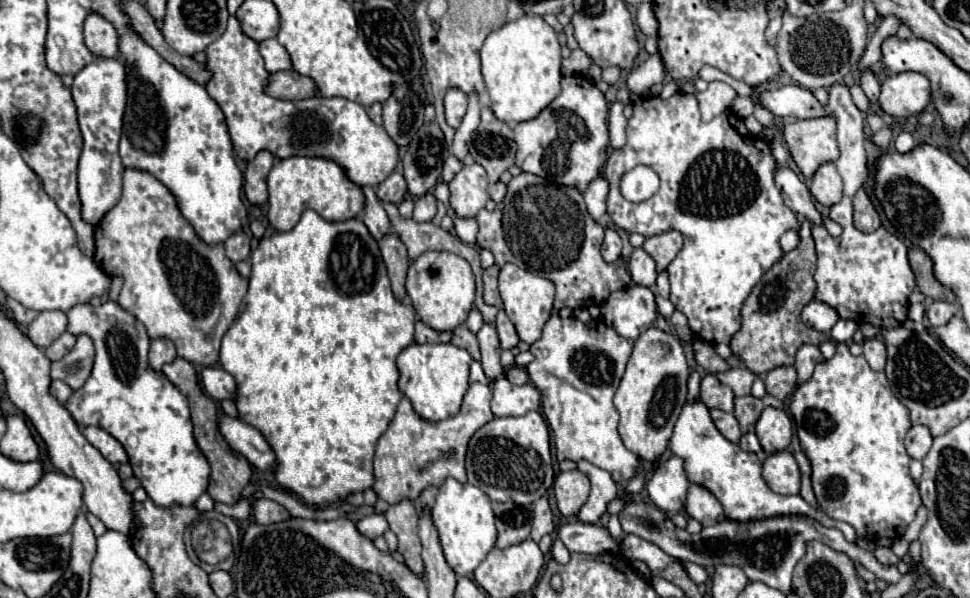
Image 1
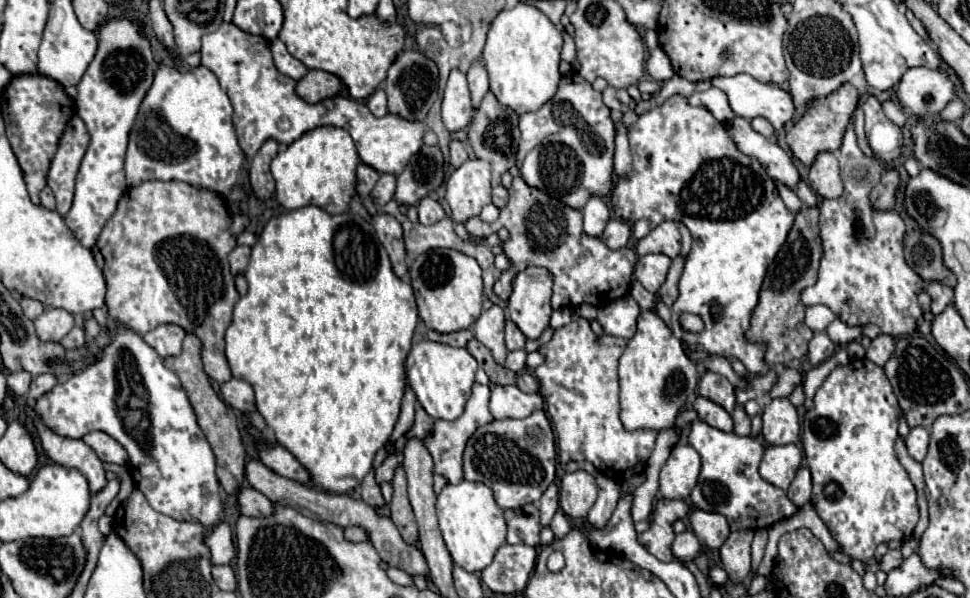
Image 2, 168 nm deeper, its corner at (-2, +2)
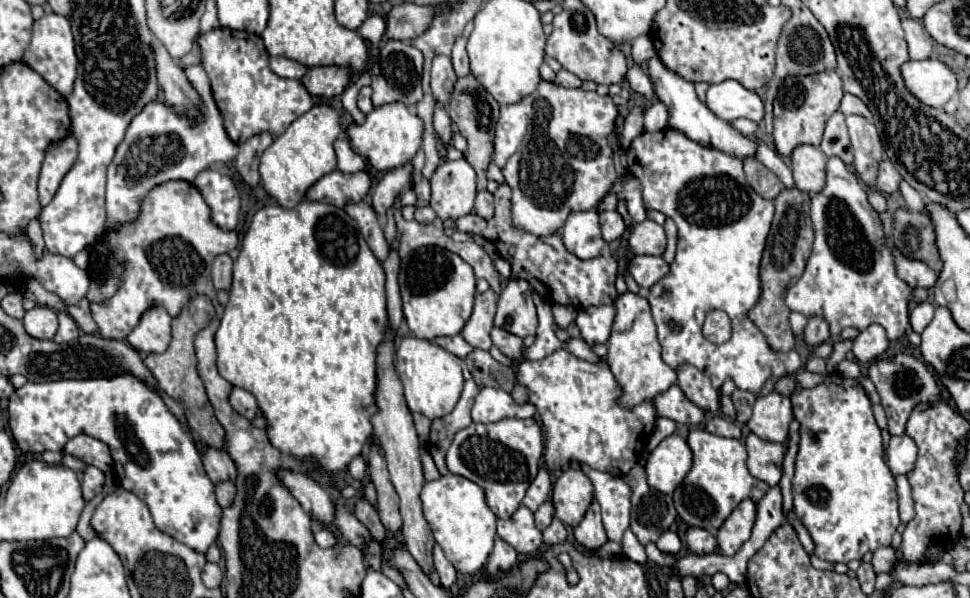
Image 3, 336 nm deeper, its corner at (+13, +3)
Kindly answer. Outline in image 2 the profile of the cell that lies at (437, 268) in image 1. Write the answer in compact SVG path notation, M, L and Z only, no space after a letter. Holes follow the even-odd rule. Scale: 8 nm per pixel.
M431 249L413 261L409 275L419 307L419 317L429 329L435 329L437 333L469 329L471 323L475 323L481 315L483 281L481 267L473 257L453 249Z

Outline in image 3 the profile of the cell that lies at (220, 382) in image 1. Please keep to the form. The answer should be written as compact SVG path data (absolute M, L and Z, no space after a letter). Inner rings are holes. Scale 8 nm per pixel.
M232 388L232 392L230 392L230 404L232 404L232 408L236 412L240 412L248 420L254 420L254 416L258 414L258 402L256 402L256 398L250 392L242 390L242 388Z

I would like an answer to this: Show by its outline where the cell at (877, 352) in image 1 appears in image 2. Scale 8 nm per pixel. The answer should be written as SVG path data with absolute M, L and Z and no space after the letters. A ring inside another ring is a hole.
M879 335L871 341L871 345L867 349L867 359L871 359L875 365L883 367L889 361L893 349L895 349L895 339L891 335Z

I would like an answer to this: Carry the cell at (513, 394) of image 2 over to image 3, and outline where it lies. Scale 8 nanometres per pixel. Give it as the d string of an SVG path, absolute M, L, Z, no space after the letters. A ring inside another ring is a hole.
M482 388L472 406L472 422L490 424L504 418L532 418L536 408L532 404L518 406L512 396L500 388Z

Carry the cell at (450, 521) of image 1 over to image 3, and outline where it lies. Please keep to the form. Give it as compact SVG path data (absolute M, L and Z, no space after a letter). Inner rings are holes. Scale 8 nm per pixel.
M446 474L438 480L426 482L420 498L434 540L442 546L446 558L462 574L478 572L486 564L496 538L496 516L484 500L484 490L464 476Z

